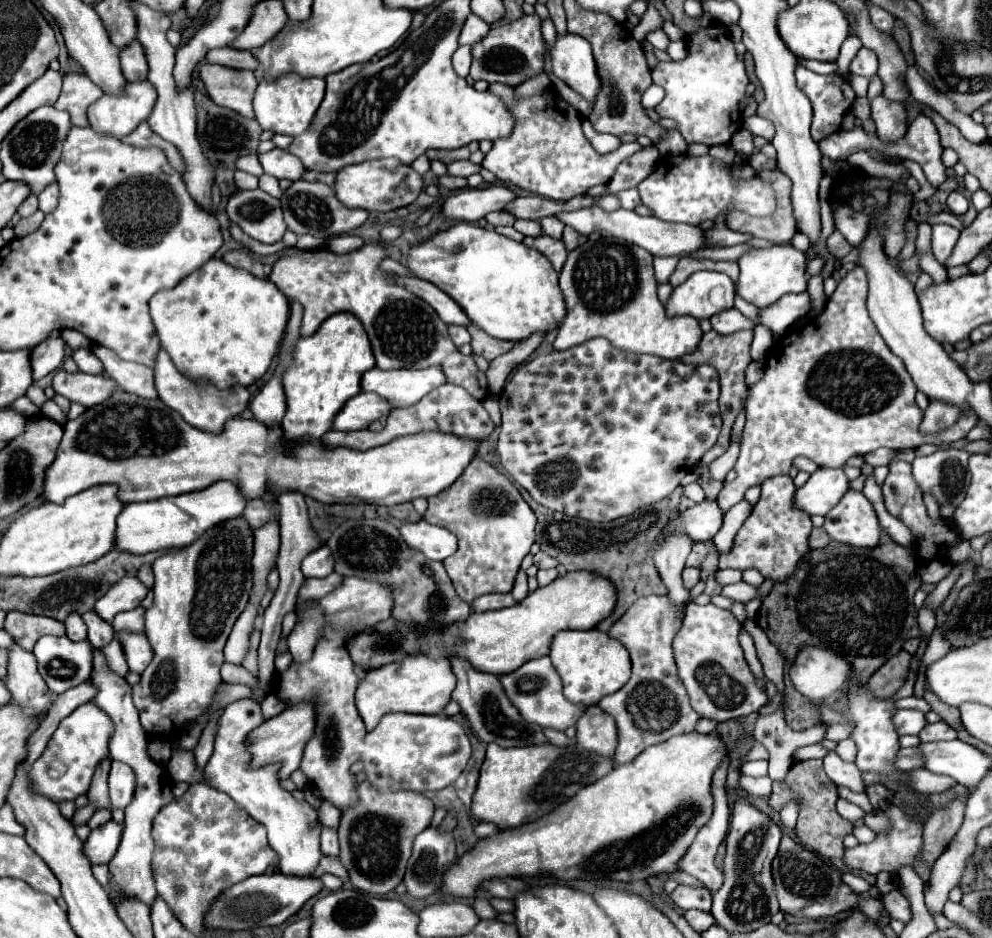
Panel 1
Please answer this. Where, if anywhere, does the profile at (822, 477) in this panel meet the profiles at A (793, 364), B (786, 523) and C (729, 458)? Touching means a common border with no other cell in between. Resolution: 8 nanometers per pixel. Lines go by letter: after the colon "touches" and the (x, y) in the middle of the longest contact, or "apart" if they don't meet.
A: touches (829, 467)
B: touches (797, 507)
C: apart

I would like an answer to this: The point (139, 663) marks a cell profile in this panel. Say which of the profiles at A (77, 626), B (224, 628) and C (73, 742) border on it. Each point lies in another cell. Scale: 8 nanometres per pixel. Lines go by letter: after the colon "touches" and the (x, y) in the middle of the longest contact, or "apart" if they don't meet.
A: apart
B: touches (152, 652)
C: apart

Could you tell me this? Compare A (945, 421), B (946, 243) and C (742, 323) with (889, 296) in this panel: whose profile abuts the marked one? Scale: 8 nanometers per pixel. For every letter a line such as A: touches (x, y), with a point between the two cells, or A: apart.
A: touches (949, 403)
B: apart
C: apart

